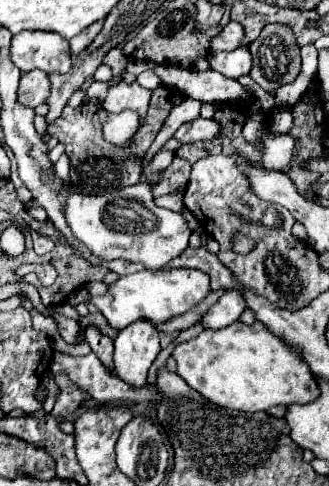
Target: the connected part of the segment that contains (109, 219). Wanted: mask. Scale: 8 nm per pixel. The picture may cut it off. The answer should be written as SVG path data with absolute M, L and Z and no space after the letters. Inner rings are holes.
M61 180L61 190L65 192L65 220L71 232L81 240L93 256L103 260L129 260L145 264L147 270L163 270L169 260L181 256L189 246L191 230L179 212L171 212L155 206L151 196L151 184L137 182L135 186L117 188L117 192L105 192L101 196L87 196L73 192L65 180Z

